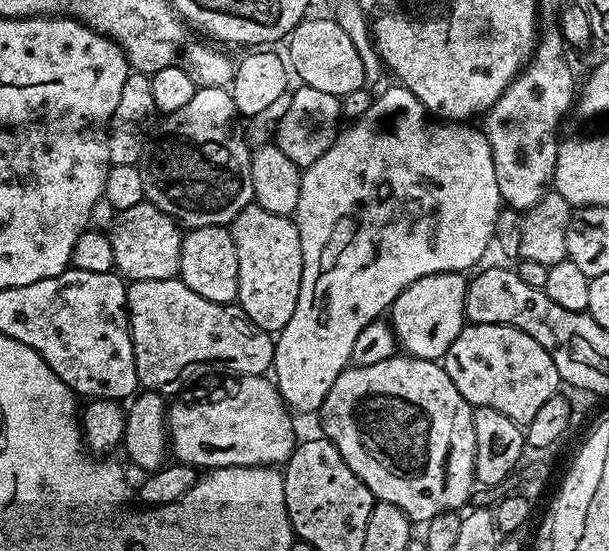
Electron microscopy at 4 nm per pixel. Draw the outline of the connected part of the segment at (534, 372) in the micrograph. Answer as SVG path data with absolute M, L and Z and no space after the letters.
M470 323L465 326L448 349L444 366L448 377L452 377L452 385L460 389L471 407L496 409L519 425L530 423L540 405L560 391L556 365L548 352L532 341L528 333L503 323Z

